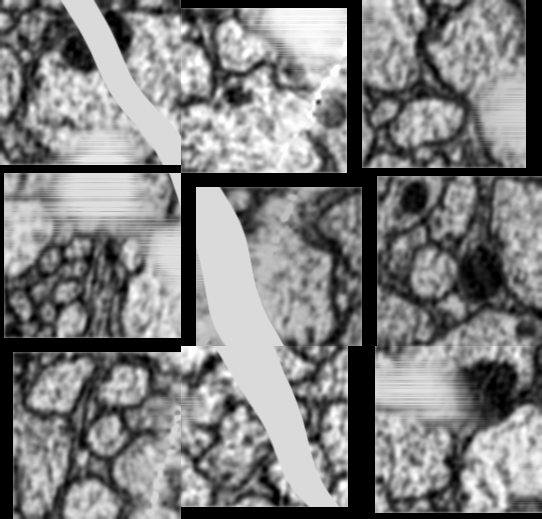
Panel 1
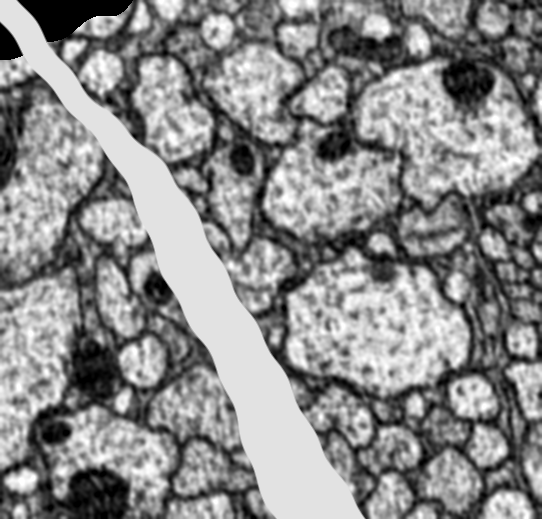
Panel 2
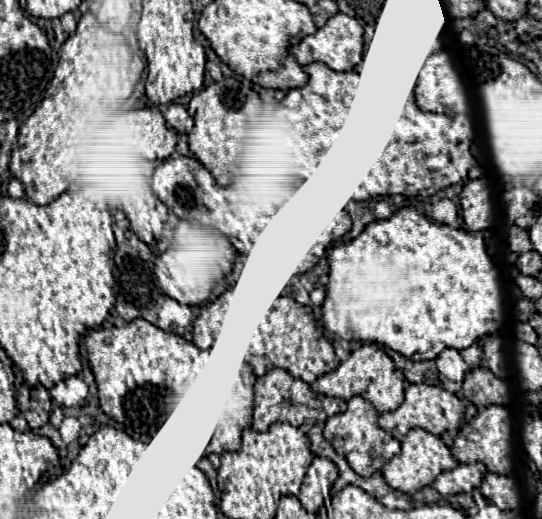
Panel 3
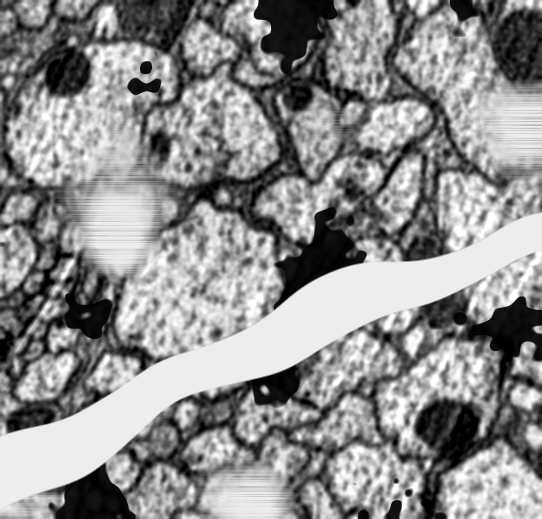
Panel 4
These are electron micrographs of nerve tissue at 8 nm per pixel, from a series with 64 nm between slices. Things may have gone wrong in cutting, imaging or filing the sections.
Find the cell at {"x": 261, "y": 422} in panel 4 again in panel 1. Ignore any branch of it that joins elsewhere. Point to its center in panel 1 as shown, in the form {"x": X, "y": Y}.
{"x": 228, "y": 383}

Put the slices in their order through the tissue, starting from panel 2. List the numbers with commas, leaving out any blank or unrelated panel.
2, 1, 3, 4

